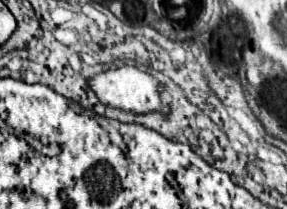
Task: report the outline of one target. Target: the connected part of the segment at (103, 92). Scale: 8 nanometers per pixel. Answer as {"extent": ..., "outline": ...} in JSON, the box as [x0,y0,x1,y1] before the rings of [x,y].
{"extent":[90,67,168,113],"outline":[[[138,67],[110,69],[90,79],[90,87],[102,103],[132,113],[168,113],[168,105],[160,95],[158,81]]]}

